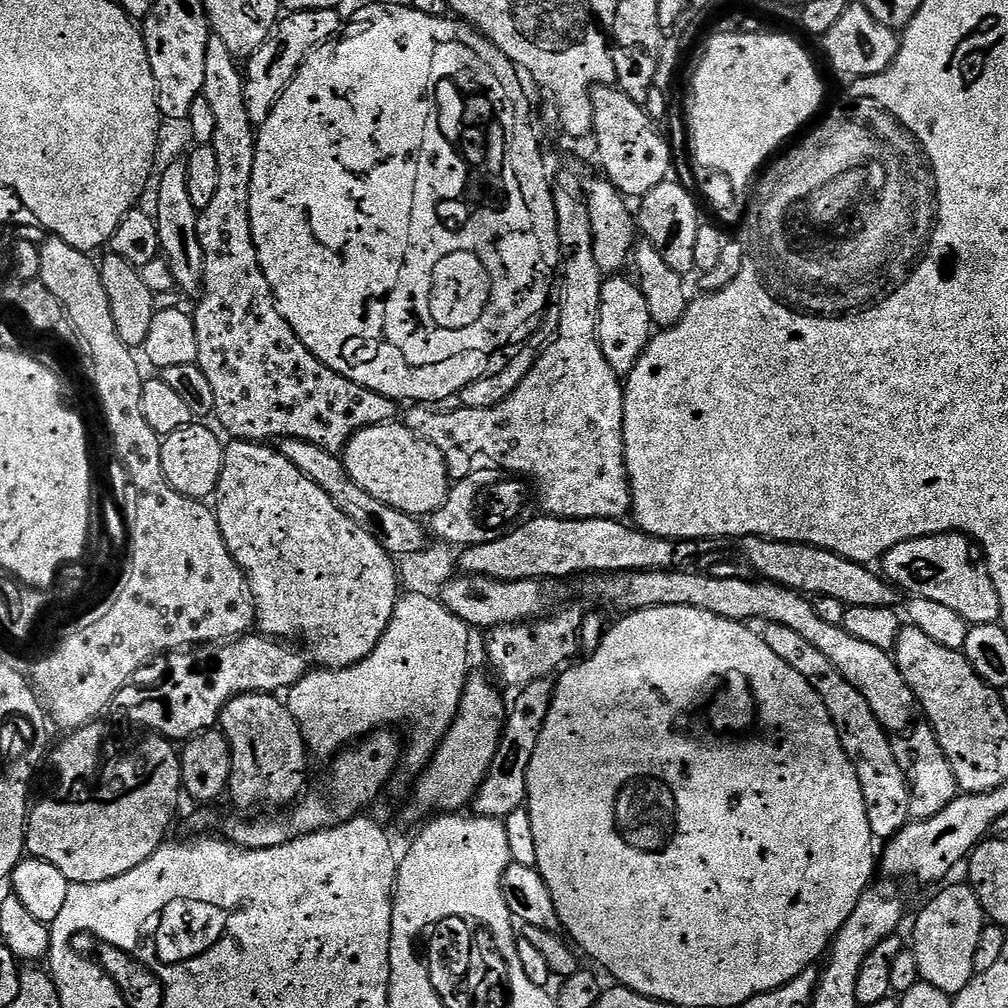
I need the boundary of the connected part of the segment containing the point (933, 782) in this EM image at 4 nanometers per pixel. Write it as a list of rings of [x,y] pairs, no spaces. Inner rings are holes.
[[[927,722],[917,723],[907,732],[895,737],[892,749],[894,758],[898,758],[898,766],[902,766],[902,774],[910,790],[911,819],[934,818],[938,810],[946,810],[946,806],[950,806],[950,802],[958,795],[958,785],[954,770],[950,770],[950,762],[934,734],[932,725]]]

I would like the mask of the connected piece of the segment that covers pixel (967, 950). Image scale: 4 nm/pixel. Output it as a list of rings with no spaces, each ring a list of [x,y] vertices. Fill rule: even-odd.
[[[951,884],[944,886],[949,888],[941,887],[941,892],[917,914],[910,950],[914,958],[918,958],[921,981],[930,986],[938,986],[938,990],[947,996],[955,997],[976,972],[974,950],[978,950],[978,938],[982,938],[986,917],[982,902],[978,900],[978,894],[971,884]]]

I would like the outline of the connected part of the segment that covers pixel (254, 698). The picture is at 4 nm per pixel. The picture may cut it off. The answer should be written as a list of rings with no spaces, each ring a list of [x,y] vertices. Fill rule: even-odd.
[[[244,692],[235,696],[222,710],[219,731],[223,732],[230,746],[232,773],[228,779],[227,795],[241,808],[241,813],[248,814],[251,808],[256,810],[280,810],[300,799],[304,788],[303,772],[308,768],[310,753],[305,744],[298,722],[290,714],[287,703],[280,704],[275,695],[267,692]]]

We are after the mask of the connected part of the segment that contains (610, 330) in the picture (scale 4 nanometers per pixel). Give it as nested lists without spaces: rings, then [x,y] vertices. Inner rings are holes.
[[[624,274],[609,275],[602,286],[600,303],[602,354],[606,354],[606,362],[610,362],[610,366],[618,374],[627,374],[634,370],[638,358],[644,353],[648,341],[654,335],[650,310],[646,310],[646,298],[642,298],[639,283],[635,279],[627,280],[626,277]]]

